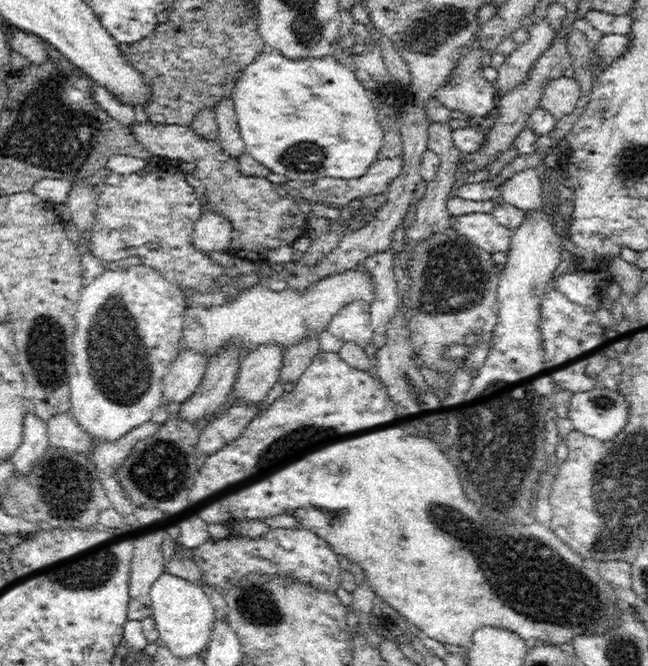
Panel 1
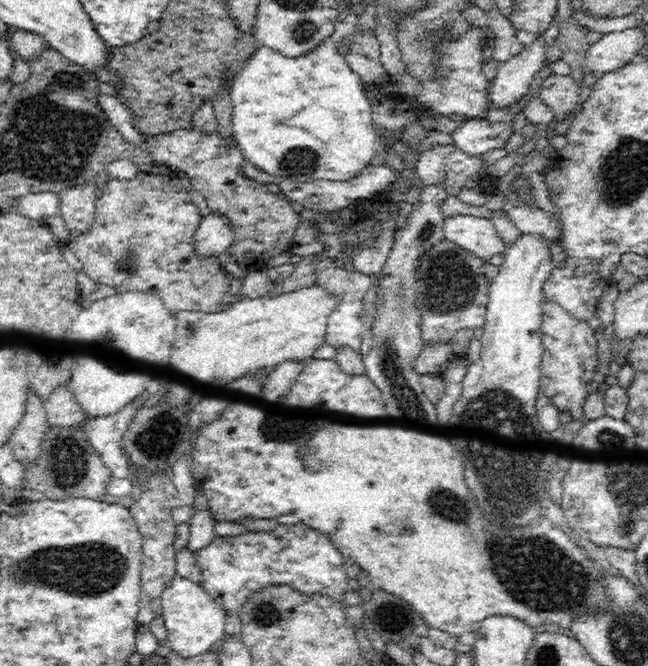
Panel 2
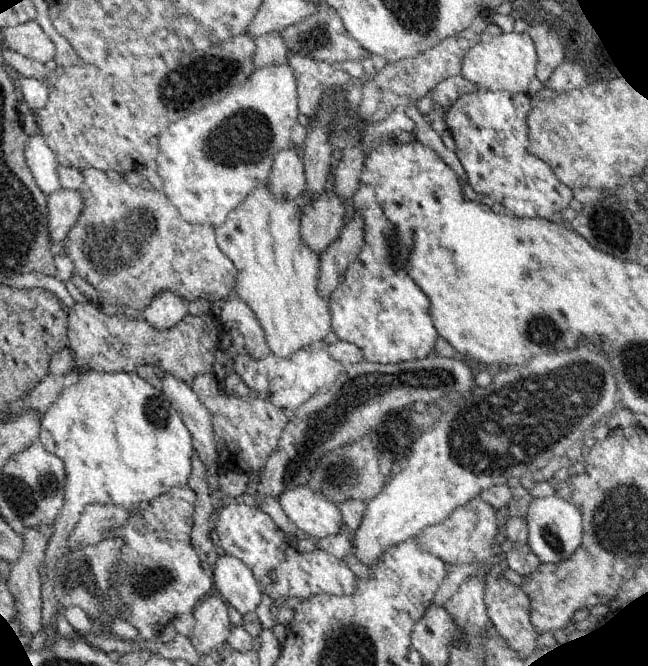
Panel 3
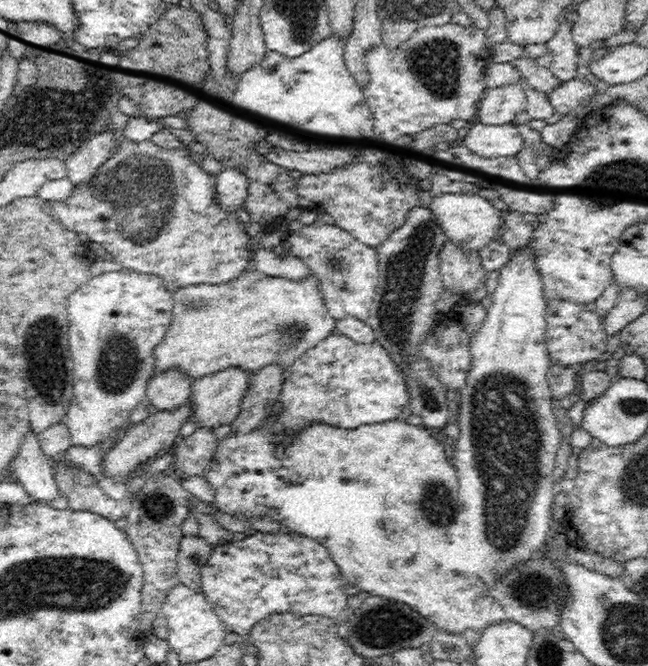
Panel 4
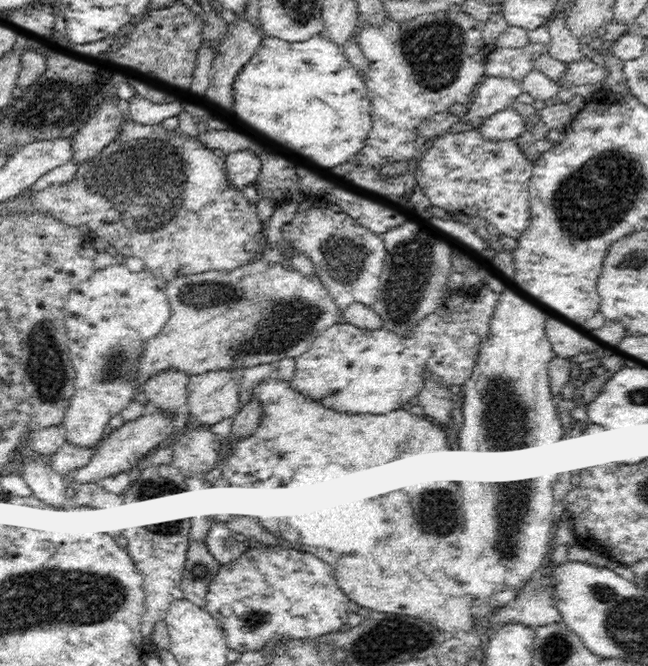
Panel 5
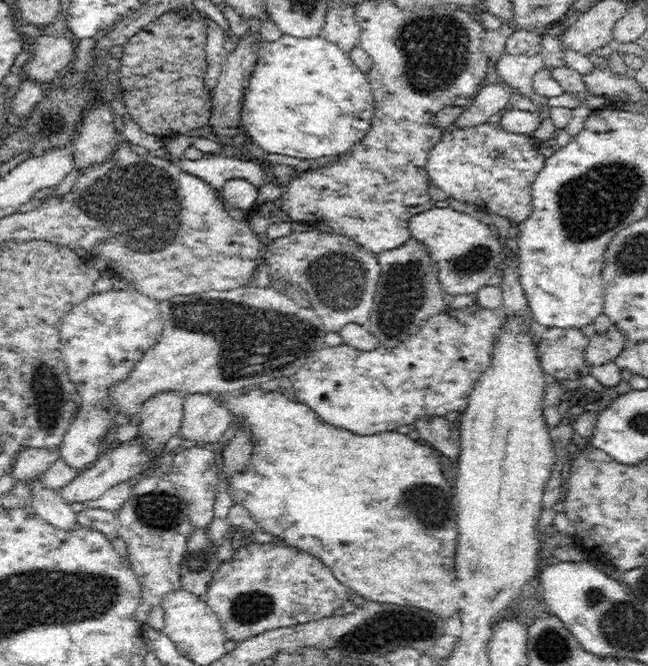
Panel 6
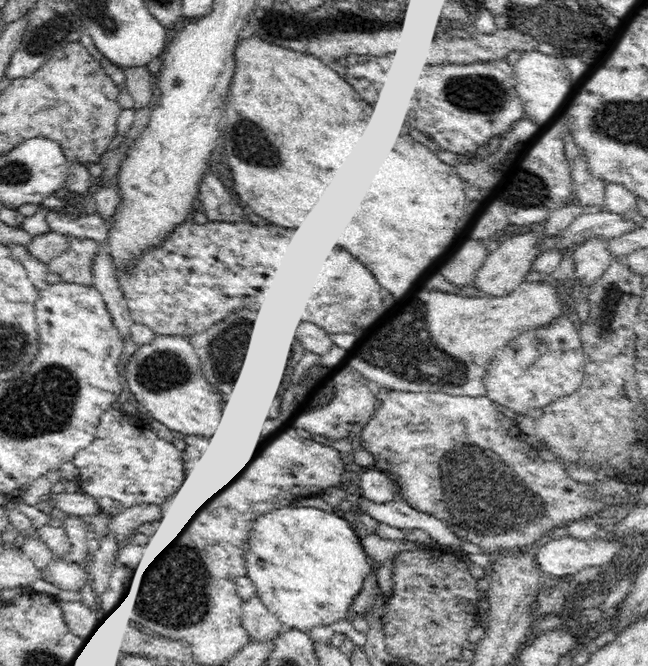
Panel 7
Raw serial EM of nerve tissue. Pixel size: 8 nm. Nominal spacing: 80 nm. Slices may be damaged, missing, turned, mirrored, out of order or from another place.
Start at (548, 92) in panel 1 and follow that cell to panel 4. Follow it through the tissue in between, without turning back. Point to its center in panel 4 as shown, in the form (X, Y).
(569, 96)

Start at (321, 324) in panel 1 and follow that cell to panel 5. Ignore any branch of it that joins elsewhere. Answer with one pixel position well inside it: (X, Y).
(261, 314)

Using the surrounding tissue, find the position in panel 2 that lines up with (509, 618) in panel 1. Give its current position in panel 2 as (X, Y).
(514, 609)

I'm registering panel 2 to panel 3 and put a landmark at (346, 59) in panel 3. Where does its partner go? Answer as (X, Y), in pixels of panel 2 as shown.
(107, 481)

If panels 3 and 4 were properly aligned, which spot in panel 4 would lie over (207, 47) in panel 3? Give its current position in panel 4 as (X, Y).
(22, 380)

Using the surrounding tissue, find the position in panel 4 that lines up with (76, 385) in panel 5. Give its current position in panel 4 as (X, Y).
(77, 393)

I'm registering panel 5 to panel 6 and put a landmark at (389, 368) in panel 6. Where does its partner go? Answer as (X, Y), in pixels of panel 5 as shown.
(396, 346)

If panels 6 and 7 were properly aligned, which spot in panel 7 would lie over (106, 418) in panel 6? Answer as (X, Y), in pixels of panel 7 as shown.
(553, 290)

